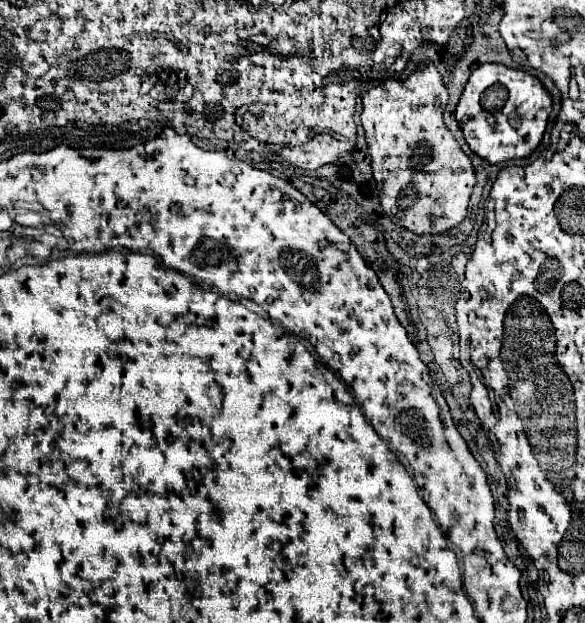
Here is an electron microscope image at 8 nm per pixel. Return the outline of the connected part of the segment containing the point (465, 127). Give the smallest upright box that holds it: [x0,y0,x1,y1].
[455,63,551,165]

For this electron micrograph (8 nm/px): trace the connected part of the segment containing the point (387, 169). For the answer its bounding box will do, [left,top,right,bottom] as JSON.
[363,65,475,235]

